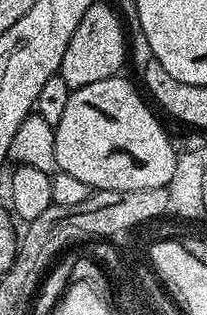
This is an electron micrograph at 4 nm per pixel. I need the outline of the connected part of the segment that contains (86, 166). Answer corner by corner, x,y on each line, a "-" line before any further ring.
122,77
96,80
96,84
77,87
71,93
68,104
64,107
64,116
60,124
54,127
58,170
84,180
84,184
88,184
95,191
169,187
179,157
174,152
171,135
166,135
165,128
158,123
159,115
146,107
147,99
140,90
138,95
137,88

